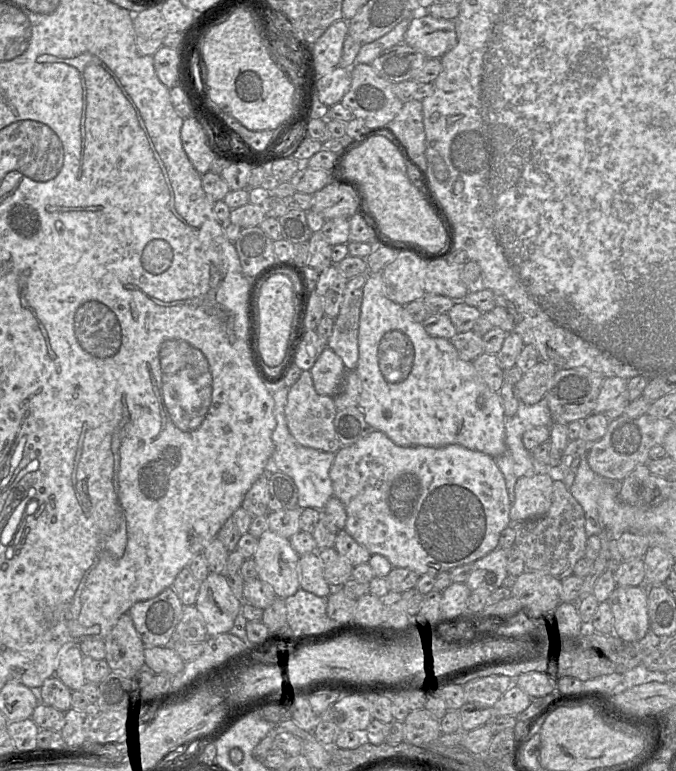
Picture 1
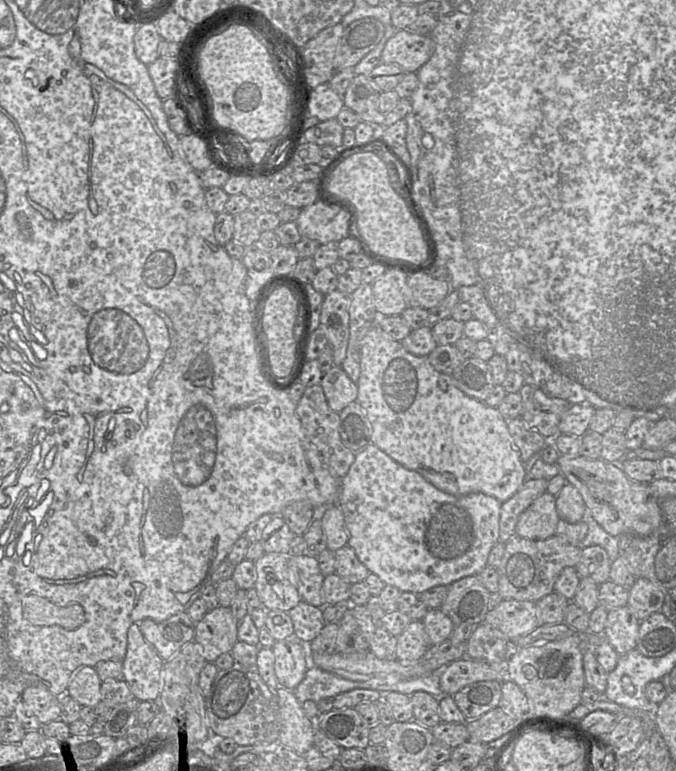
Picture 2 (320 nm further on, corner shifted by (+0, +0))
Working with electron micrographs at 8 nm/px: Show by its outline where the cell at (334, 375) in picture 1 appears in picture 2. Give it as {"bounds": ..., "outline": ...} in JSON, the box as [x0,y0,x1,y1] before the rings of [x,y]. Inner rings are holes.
{"bounds":[320,366,358,412],"outline":[[[333,366],[322,376],[320,386],[328,406],[334,412],[341,412],[351,402],[357,400],[358,389],[341,366]]]}

